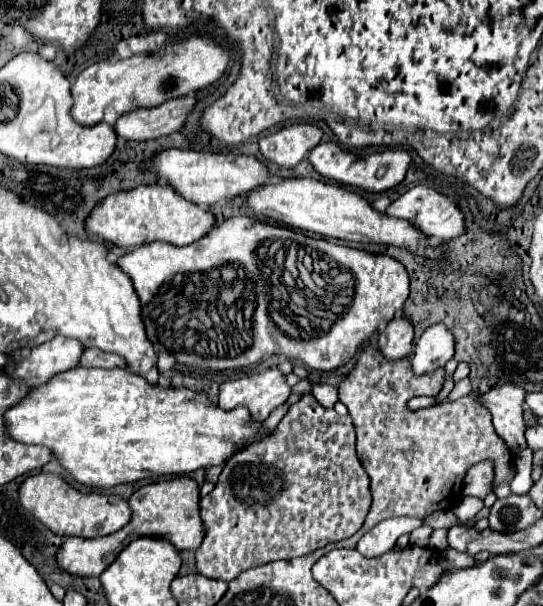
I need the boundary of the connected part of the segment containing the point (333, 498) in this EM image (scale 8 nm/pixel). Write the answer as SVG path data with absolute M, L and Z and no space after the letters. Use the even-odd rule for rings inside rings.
M311 393L289 407L271 437L239 451L223 467L215 489L201 499L201 517L207 527L205 539L197 549L199 573L231 581L239 573L269 561L293 559L313 553L329 543L355 535L371 507L369 475L361 469L355 453L355 429L351 417L341 417L335 409L321 407Z

